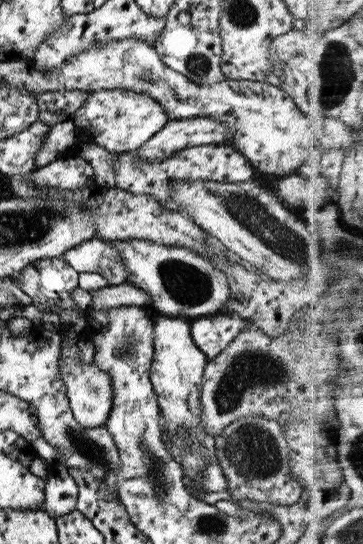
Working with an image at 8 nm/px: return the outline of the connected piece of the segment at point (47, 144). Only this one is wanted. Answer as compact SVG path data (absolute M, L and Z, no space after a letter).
M70 120L51 125L42 140L42 145L34 154L34 168L41 168L73 149L73 139L76 134L77 130Z

